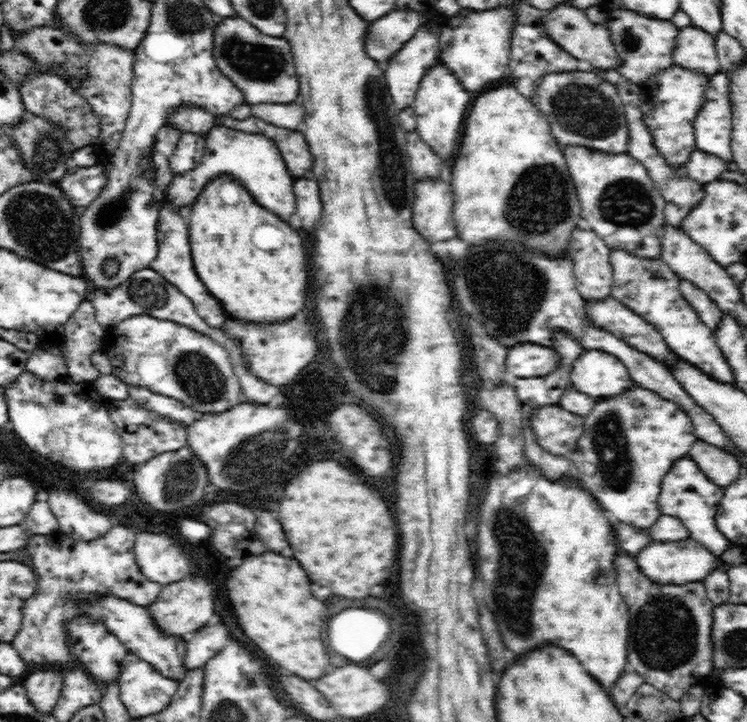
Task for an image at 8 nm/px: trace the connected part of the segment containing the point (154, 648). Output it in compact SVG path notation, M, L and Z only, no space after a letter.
M96 595L95 599L88 599L75 608L74 619L84 618L84 616L99 620L106 626L106 631L116 636L126 649L152 664L157 671L169 679L176 679L176 682L179 682L188 672L186 664L183 664L186 648L183 638L168 637L168 634L164 634L163 630L155 624L154 617L147 607L132 604L114 595Z

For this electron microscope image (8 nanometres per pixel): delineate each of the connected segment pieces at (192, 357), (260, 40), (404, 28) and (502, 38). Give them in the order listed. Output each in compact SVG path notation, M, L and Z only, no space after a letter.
M136 315L110 325L105 338L108 342L105 350L113 373L126 384L148 387L156 394L176 399L203 414L226 412L242 402L239 378L234 372L228 349L218 344L210 335L177 322Z
M221 18L216 23L215 43L212 46L212 56L215 57L216 67L227 77L236 88L243 92L246 104L286 104L299 101L299 81L296 76L296 68L293 54L285 39L266 36L257 28L242 18Z
M392 12L374 20L368 28L366 52L376 62L387 62L389 58L416 34L420 26L416 12Z
M515 5L508 9L486 9L478 14L472 14L471 9L462 9L440 32L439 60L466 90L480 92L496 86L506 76L511 59L510 34L515 30L516 21Z

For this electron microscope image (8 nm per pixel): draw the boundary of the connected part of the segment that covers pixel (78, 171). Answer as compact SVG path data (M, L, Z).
M100 163L87 167L74 164L58 181L59 187L73 206L88 206L98 196L106 182L106 175Z

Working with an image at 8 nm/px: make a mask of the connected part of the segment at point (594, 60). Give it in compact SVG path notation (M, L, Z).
M566 4L556 6L554 10L548 12L544 17L544 22L546 22L545 30L548 30L548 36L559 48L566 50L568 54L578 59L583 65L601 70L611 68L616 70L619 63L616 48L612 45L612 34L607 33L608 28L603 22L600 26L598 24L592 26L590 24L592 21L584 14L584 10L580 10L576 6L566 6Z

